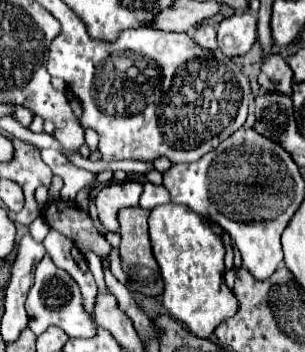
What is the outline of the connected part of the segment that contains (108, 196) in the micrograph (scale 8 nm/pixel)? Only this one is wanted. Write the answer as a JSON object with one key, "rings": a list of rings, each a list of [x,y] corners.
{"rings":[[[139,182],[111,184],[111,186],[105,186],[103,190],[97,192],[97,198],[95,198],[97,212],[99,212],[99,218],[107,230],[111,230],[111,232],[119,230],[117,212],[121,208],[139,206],[141,192],[143,192],[143,184],[139,184]]]}

